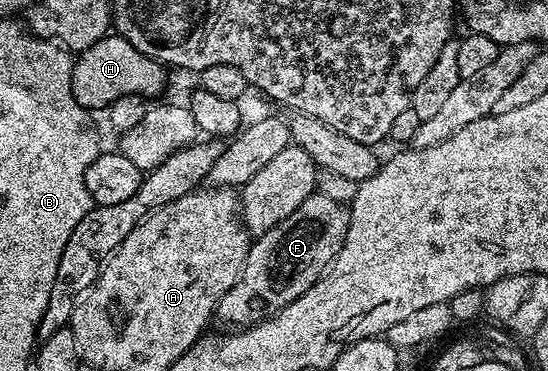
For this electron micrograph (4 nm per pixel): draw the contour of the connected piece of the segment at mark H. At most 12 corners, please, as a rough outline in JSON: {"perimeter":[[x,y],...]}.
{"perimeter":[[107,33],[74,59],[72,97],[87,112],[151,97],[167,72]]}

